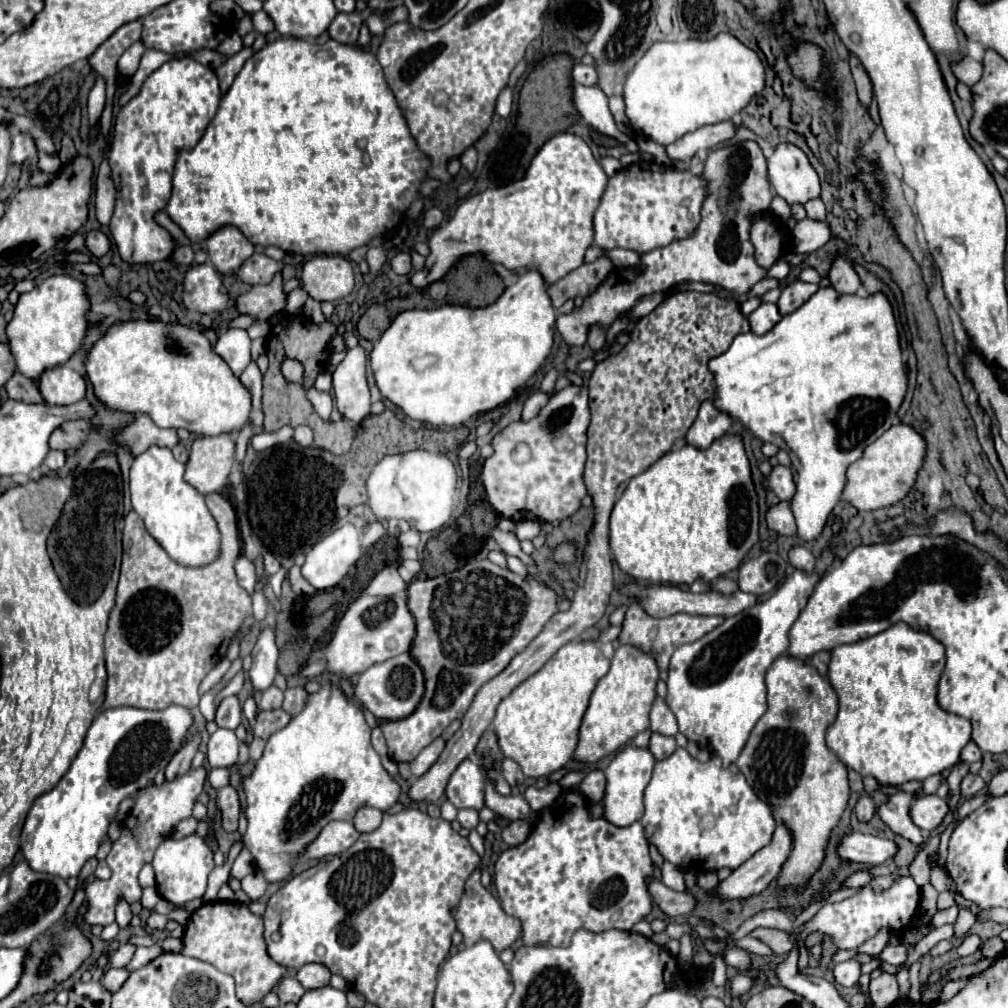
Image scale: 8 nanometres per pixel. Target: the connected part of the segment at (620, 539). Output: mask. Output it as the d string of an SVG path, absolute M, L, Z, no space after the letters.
M723 436L707 450L683 444L661 456L661 460L627 484L627 490L613 506L609 528L615 562L635 580L651 584L693 584L695 580L711 582L735 570L759 540L757 492L751 482L751 468L741 438Z

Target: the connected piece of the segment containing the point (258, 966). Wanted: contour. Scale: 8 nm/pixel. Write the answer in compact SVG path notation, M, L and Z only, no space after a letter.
M207 902L193 912L185 926L183 954L205 960L217 970L231 974L235 978L237 998L247 1006L259 1002L267 992L271 992L287 970L267 952L263 940L263 918L251 914L249 908L239 902Z

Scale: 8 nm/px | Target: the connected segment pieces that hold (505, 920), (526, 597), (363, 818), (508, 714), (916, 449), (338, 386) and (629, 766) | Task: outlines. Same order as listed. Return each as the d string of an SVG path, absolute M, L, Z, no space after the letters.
M477 868L477 870L469 876L469 880L465 882L465 894L463 894L463 898L461 898L459 906L457 906L457 910L453 912L453 916L455 916L455 920L457 920L457 928L459 928L461 934L463 934L463 942L465 942L467 946L473 946L473 944L477 944L477 942L481 942L481 940L489 940L489 942L493 944L495 952L501 952L501 950L509 948L509 946L521 936L521 922L519 922L515 916L507 916L507 914L503 912L499 900L493 898L493 896L489 894L489 890L485 890L485 888L481 886L479 878L481 878L481 870Z
M473 560L445 576L411 582L407 590L407 604L417 624L411 656L425 674L425 694L413 714L381 724L389 746L389 756L395 762L411 762L425 746L439 738L453 720L461 720L469 710L477 690L503 672L513 656L521 654L539 636L549 618L559 612L557 592L553 588L533 576L519 576L509 568L499 568L489 560Z
M361 808L355 818L353 818L353 824L359 832L373 832L379 824L381 824L381 818L383 818L383 812L377 810L377 808Z
M581 640L581 642L567 642L557 650L557 654L531 678L527 678L523 684L519 684L501 704L497 706L497 714L493 718L493 732L499 742L499 750L503 758L515 760L525 776L531 778L541 778L549 776L551 772L559 770L565 766L577 748L579 742L579 728L583 722L583 716L589 706L589 698L599 682L609 672L609 660L601 654L601 650L595 646L591 640Z
M905 424L891 426L883 432L873 444L869 444L863 456L853 462L847 470L847 484L843 490L843 500L853 504L857 510L877 510L903 500L905 494L911 490L917 472L923 464L925 456L925 442L921 436Z
M361 346L347 352L343 362L333 372L333 390L337 410L345 420L359 424L369 416L369 388L367 388L367 356Z
M629 744L621 752L615 754L615 758L611 760L611 764L605 770L607 788L605 788L605 798L603 798L603 806L605 806L603 816L611 824L629 826L635 820L641 820L641 816L643 816L643 796L645 796L645 788L651 780L653 766L655 766L655 758L649 752L649 748L637 748L637 746Z

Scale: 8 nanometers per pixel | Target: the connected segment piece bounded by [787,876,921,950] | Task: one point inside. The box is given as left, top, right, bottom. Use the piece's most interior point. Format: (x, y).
(851, 922)

